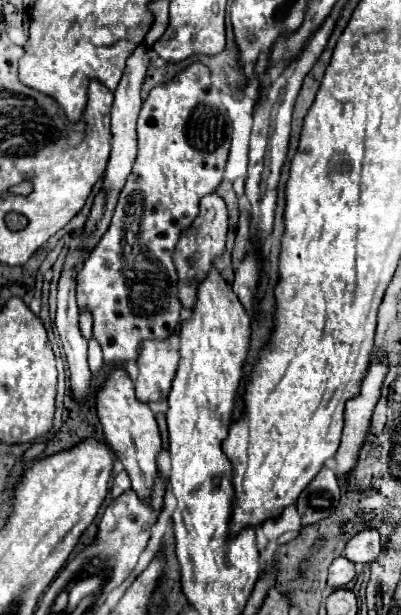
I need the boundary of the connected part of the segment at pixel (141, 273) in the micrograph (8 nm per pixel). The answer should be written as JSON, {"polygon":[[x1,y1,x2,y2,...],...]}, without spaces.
{"polygon":[[192,64,188,66,182,74,178,74,172,82,164,84,164,86,156,86,150,96,146,98,146,102,142,104,140,116,138,116,138,156,134,160,132,172,124,184,124,188,120,190,118,196,118,204,114,210,114,216,110,220,110,226,106,230,106,234,100,238,100,242,96,244,96,250,90,252,90,256,86,258,84,266,78,272,76,278,76,302,80,312,90,312,94,318,94,338,100,342,100,348,104,352,104,364,108,366,124,366,128,362,136,362,140,356,140,348,144,340,168,340,170,334,176,332,176,328,180,326,180,298,178,298,178,276,176,276,176,266,172,260,172,252,176,246,176,240,180,238,182,230,188,228,192,224,192,220,198,216,198,202,202,196,212,194,224,176,224,168,226,168,226,160,228,160,228,150,230,150,230,140,232,140,232,120,224,108,224,104,220,102,220,92,216,90,216,86,210,80,210,72,206,66,202,64]]}

